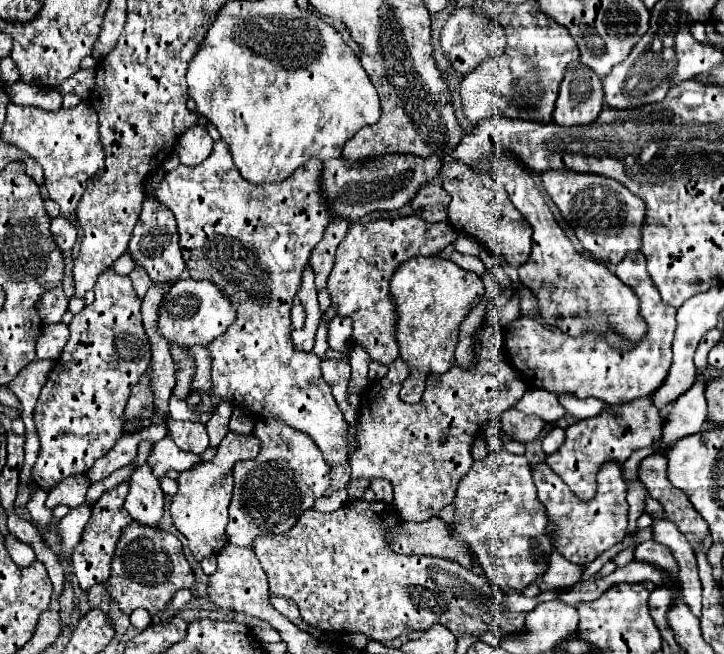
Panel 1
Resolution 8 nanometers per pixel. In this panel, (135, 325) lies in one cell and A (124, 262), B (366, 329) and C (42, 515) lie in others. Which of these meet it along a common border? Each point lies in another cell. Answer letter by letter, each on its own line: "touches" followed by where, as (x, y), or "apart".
A: touches (118, 272)
B: apart
C: touches (43, 489)

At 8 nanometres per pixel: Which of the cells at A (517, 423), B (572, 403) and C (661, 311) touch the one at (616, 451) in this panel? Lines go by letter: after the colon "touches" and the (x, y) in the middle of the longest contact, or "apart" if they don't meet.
A: apart
B: touches (598, 414)
C: touches (630, 401)

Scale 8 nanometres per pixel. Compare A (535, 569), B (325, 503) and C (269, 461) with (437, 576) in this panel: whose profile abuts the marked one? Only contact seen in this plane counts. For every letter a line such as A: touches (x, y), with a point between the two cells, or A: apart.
A: touches (491, 583)
B: touches (330, 511)
C: touches (281, 533)

